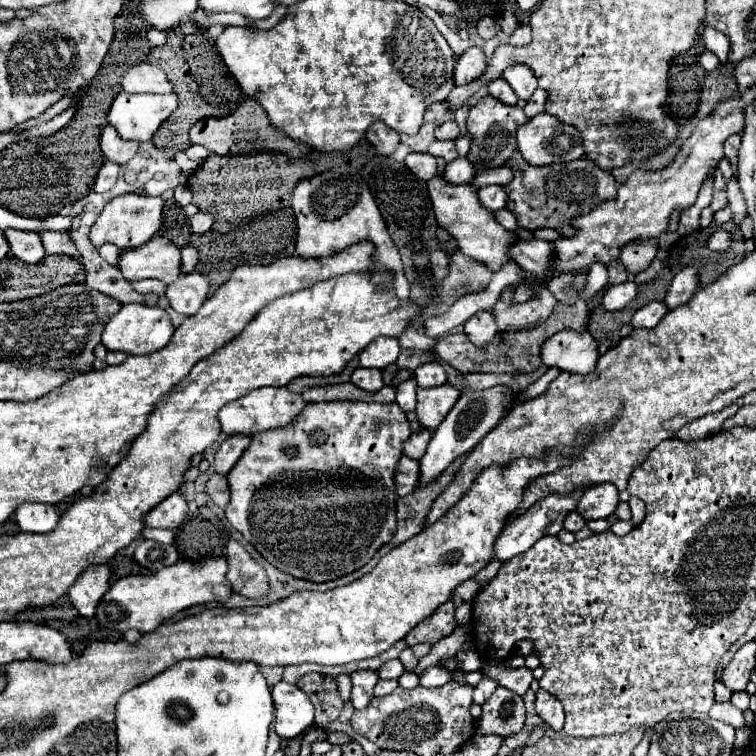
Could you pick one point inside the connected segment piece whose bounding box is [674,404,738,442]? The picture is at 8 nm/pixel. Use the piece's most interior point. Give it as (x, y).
(710, 424)

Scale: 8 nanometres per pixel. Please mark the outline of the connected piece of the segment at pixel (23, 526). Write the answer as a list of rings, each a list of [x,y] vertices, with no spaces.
[[[22,504],[16,510],[16,522],[22,532],[52,532],[58,518],[58,512],[50,504]]]

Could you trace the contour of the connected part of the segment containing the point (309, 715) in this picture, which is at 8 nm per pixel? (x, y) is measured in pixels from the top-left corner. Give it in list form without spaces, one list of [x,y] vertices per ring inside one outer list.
[[[278,682],[272,688],[276,718],[274,728],[280,738],[294,738],[314,726],[314,706],[294,684]]]

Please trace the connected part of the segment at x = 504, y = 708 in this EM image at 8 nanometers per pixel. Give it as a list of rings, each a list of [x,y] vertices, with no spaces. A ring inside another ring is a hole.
[[[498,686],[496,692],[482,704],[482,714],[476,722],[476,734],[496,734],[508,738],[518,734],[526,720],[526,708],[518,694]]]

